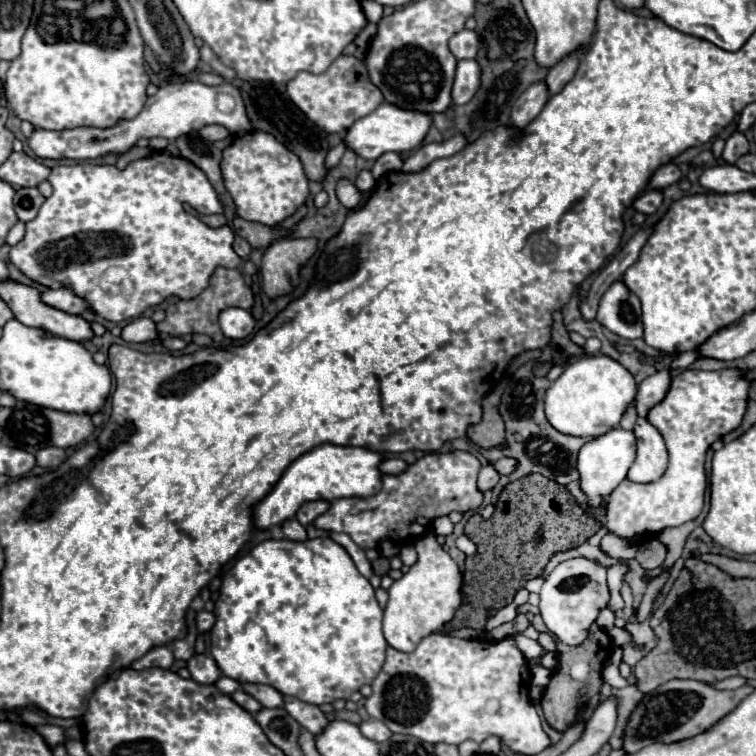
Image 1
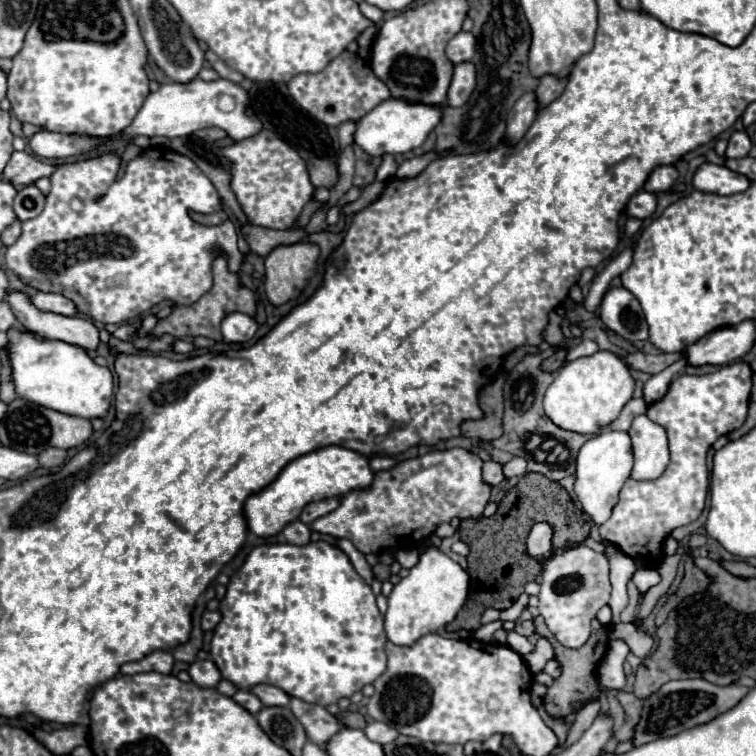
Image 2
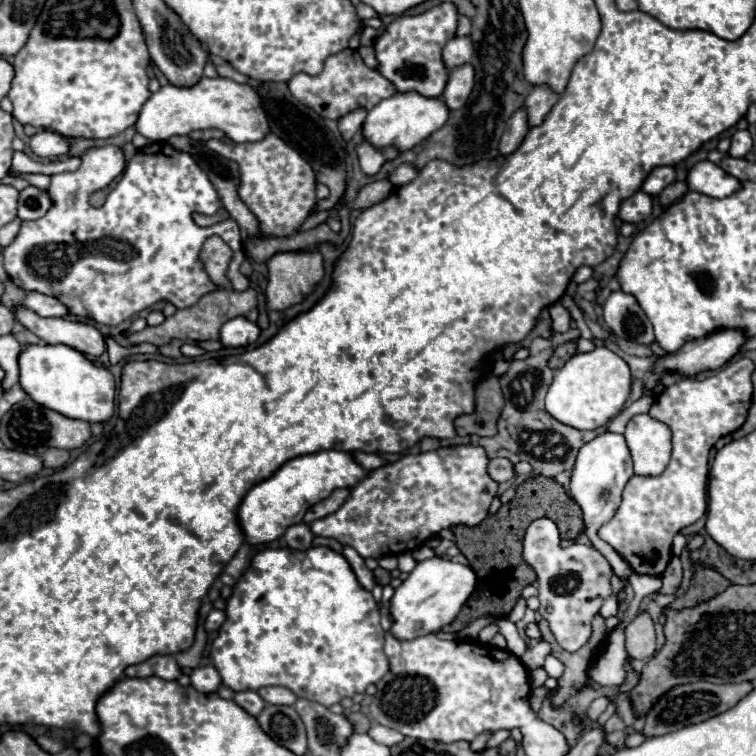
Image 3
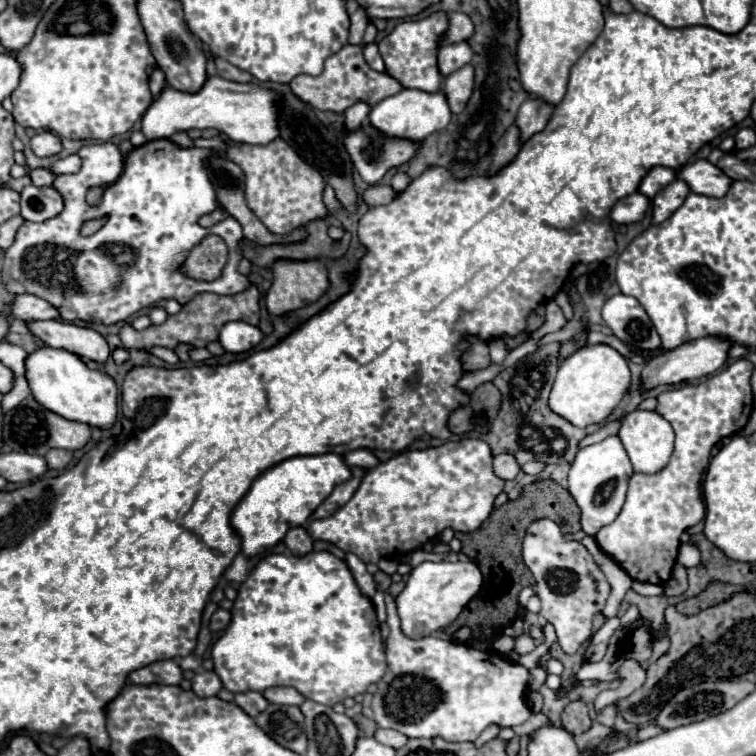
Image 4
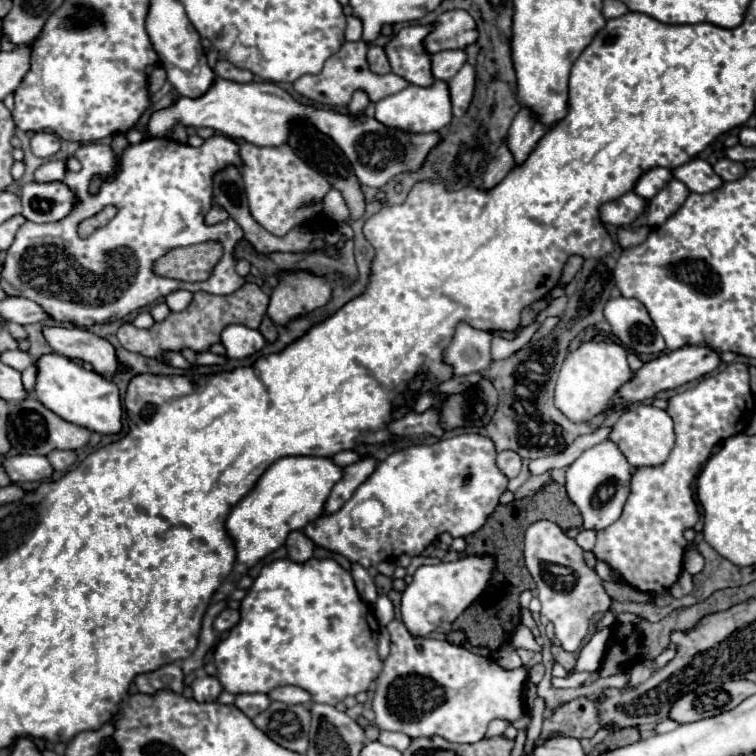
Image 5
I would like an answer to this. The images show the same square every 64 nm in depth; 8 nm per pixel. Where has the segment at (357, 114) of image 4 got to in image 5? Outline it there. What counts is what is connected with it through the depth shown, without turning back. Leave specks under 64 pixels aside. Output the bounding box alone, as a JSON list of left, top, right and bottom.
[348,90,370,112]

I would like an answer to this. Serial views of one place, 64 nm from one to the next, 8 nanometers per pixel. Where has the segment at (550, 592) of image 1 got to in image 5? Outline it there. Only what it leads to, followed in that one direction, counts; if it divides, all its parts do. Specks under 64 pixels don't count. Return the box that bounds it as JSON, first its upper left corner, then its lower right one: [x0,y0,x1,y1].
[524,520,612,652]

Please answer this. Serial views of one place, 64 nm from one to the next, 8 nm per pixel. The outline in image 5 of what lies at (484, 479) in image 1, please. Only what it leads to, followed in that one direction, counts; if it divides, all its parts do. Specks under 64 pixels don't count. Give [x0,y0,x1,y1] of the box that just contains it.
[498,450,522,478]

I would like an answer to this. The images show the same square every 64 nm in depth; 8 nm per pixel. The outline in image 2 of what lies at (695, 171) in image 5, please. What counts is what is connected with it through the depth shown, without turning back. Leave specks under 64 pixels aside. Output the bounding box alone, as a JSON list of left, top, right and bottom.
[692,162,750,196]

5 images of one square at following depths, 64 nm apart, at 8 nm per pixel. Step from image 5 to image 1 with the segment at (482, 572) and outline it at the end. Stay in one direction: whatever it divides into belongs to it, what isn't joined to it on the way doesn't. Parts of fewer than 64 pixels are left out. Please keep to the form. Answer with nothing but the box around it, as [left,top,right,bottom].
[384,532,464,652]

